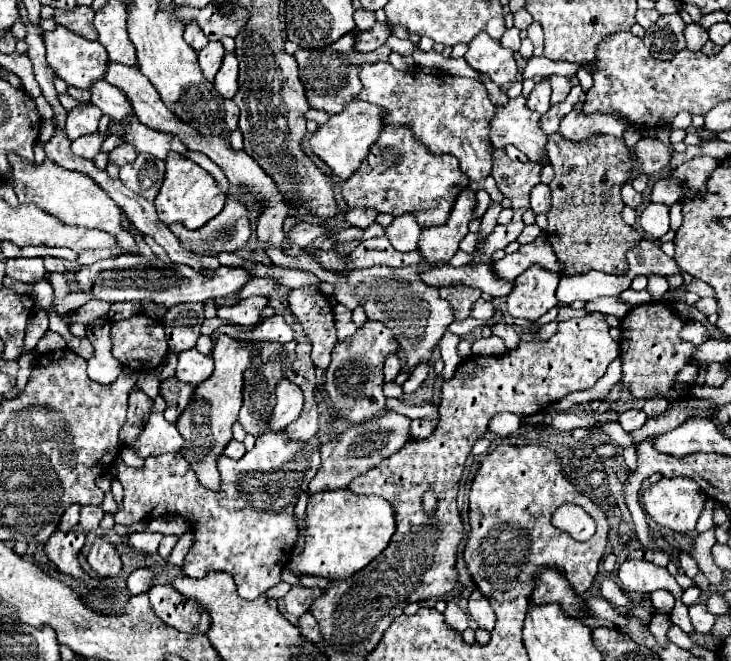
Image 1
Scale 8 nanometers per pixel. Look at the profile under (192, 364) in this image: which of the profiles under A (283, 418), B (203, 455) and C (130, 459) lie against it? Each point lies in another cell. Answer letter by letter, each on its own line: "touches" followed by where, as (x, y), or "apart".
A: apart
B: touches (211, 373)
C: apart

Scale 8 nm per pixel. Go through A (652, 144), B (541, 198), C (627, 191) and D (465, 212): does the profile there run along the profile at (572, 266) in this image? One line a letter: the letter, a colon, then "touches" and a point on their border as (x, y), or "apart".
A: touches (633, 157)
B: touches (549, 198)
C: touches (620, 192)
D: apart

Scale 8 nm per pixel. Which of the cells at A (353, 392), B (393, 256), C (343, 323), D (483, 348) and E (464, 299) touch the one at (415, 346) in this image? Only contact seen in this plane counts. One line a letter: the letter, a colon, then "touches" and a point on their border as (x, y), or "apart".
A: touches (390, 329)
B: touches (385, 265)
C: touches (345, 306)
D: apart
E: touches (448, 303)

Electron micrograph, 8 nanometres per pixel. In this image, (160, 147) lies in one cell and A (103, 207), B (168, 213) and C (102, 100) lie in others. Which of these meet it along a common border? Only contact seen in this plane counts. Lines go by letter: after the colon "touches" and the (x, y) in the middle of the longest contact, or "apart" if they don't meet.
A: apart
B: touches (174, 151)
C: touches (121, 119)

